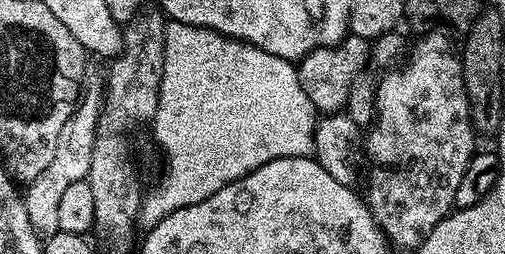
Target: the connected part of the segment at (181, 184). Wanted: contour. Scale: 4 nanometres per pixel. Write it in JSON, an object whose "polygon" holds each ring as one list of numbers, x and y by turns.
{"polygon":[[168,19,163,25,163,73,159,82,159,101,153,127,155,127,155,140,159,143,159,148,163,151,163,156,167,159,167,169,163,172,163,181,152,190,151,193,142,197,139,205,138,223,144,224,144,229,149,230,157,222,161,222,173,210,181,210,185,206,193,206,209,194,217,194,227,184,232,184,234,180,239,180,245,174,265,166,265,162,273,162,277,158,289,158,290,156,306,156,315,147,315,125,317,123,317,110,313,102,309,102,309,94,301,90,299,73,296,65,290,60,281,58,277,54,269,54,252,44,244,44,241,40,233,40,229,36,223,36,220,32,214,32,208,28,198,28,189,26,180,20]]}

